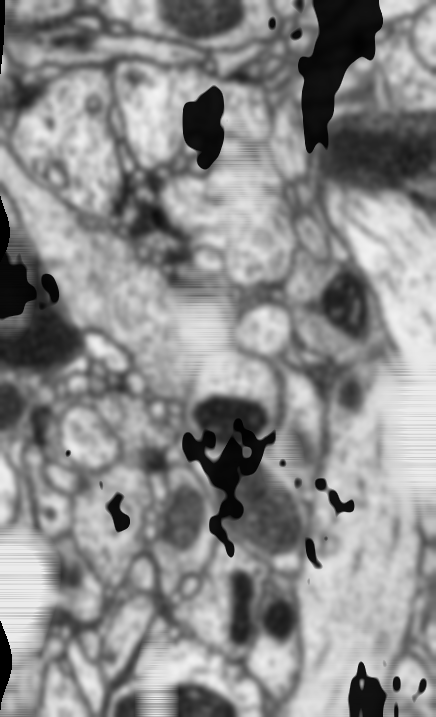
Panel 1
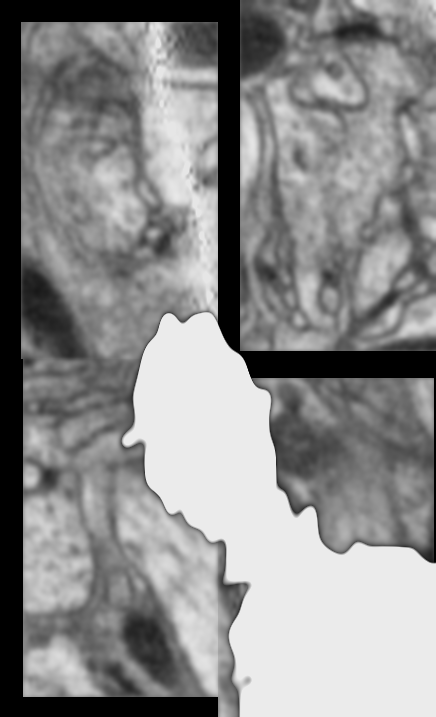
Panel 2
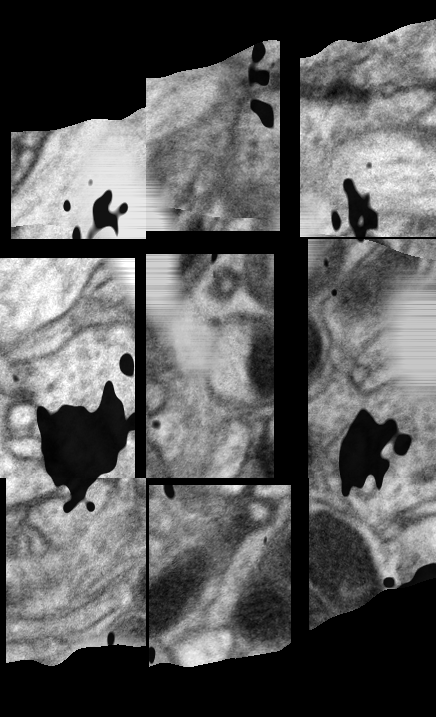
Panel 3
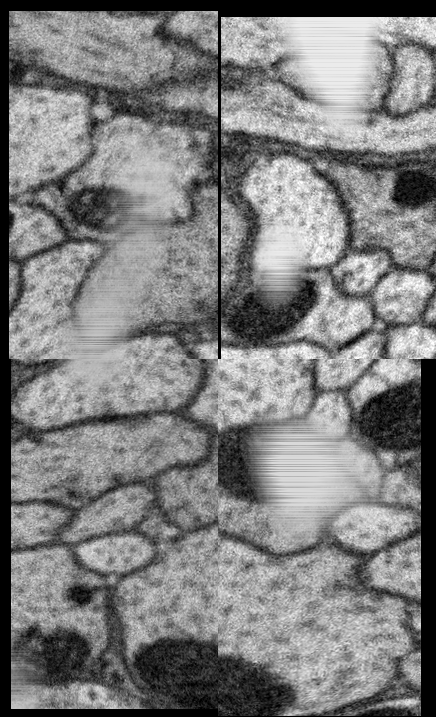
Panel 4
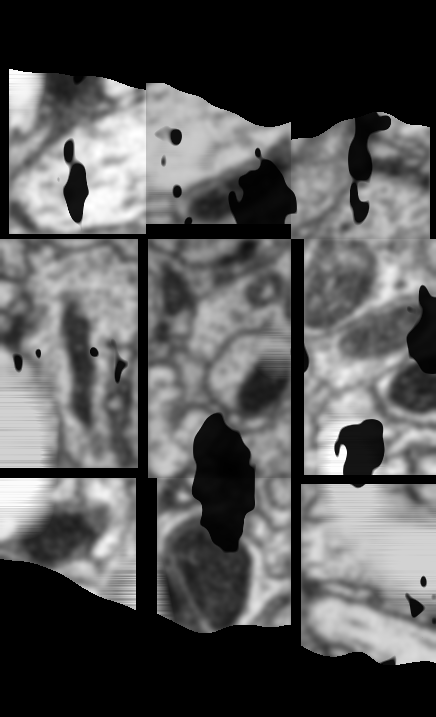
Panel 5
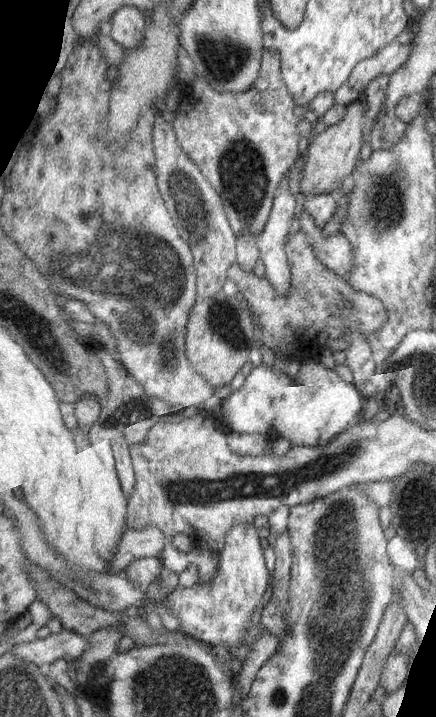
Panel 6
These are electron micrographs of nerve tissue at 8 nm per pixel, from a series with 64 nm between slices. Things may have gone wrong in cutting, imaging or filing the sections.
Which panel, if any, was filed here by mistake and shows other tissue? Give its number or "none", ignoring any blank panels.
4

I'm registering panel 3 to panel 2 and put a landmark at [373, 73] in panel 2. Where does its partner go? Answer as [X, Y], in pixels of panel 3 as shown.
[333, 421]

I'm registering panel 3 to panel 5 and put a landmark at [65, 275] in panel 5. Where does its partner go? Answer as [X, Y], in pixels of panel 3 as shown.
[64, 375]

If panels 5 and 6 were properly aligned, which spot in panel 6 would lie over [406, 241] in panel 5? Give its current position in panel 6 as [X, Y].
[96, 195]

